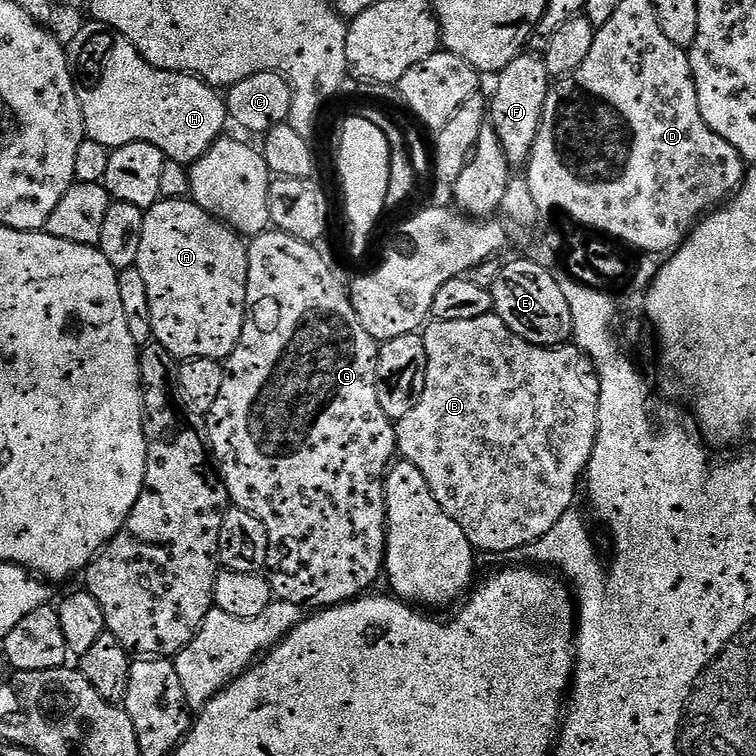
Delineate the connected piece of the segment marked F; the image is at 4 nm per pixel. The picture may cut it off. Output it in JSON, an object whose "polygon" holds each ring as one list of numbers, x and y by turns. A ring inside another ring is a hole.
{"polygon":[[521,54,501,70,495,77,496,89,490,95,490,126,502,142,509,165,527,165,538,130,542,126,542,110,546,110,546,98,550,77,543,55]]}

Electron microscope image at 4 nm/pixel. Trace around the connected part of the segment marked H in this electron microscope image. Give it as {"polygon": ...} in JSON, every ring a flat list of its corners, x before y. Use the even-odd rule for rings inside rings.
{"polygon":[[93,20,87,23,75,34,66,50,72,67,72,79,76,81,78,102,82,102,87,139,101,143,109,150,126,146,127,143,149,143,159,148,167,159,190,166,225,135,224,127,230,124,228,105,216,88,189,72,171,72,150,66,150,62,146,62,146,58,134,50,133,44,113,27]]}

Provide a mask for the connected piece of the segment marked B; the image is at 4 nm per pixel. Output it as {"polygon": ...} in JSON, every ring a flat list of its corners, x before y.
{"polygon":[[489,314,482,318,469,318,462,322,442,322,432,320,423,329,426,342,426,390,422,394,420,404,406,414,395,425,396,446,399,455,425,476,434,498,438,498,438,506,462,526,462,534,470,538,472,547,477,553,512,552,515,548,527,549,535,540,541,540,554,527,554,522,562,518,562,514,573,511,576,500,576,487,581,487,582,477,588,471,588,463,594,450,594,442,598,434,598,402,600,401,600,376,596,373,596,365,591,356,582,349,565,342,559,346,545,346,526,342,502,318]]}

